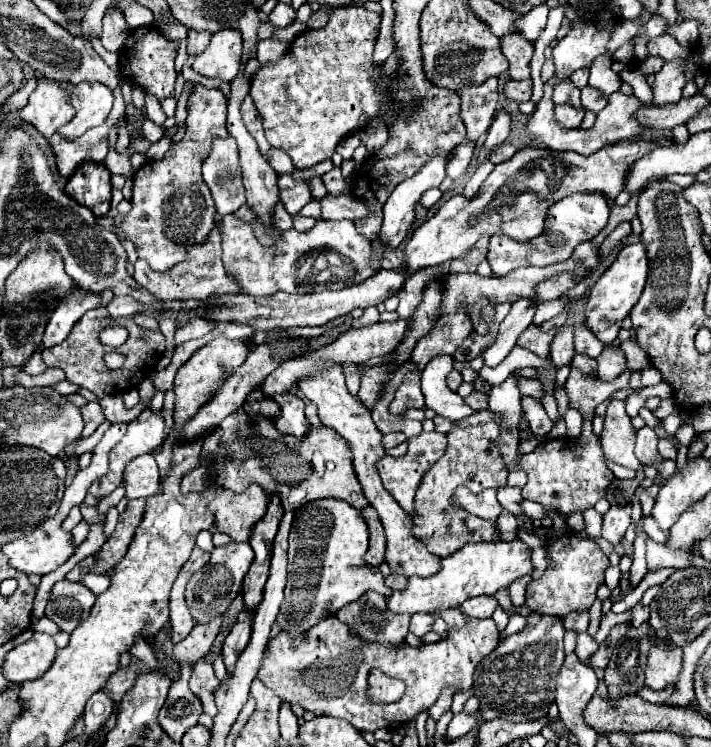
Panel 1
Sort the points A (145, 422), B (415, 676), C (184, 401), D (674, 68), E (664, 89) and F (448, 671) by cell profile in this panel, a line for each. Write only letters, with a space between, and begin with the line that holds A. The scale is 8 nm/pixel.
A
B F
C
D E

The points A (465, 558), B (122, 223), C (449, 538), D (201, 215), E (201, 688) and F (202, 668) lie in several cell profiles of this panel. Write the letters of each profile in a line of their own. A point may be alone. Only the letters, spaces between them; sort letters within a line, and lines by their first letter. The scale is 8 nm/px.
A
B D
C
E F

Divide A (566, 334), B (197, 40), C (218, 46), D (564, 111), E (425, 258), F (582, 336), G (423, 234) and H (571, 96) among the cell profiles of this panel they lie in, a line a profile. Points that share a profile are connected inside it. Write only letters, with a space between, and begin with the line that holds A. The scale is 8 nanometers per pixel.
A
B
C
D
E G
F
H

